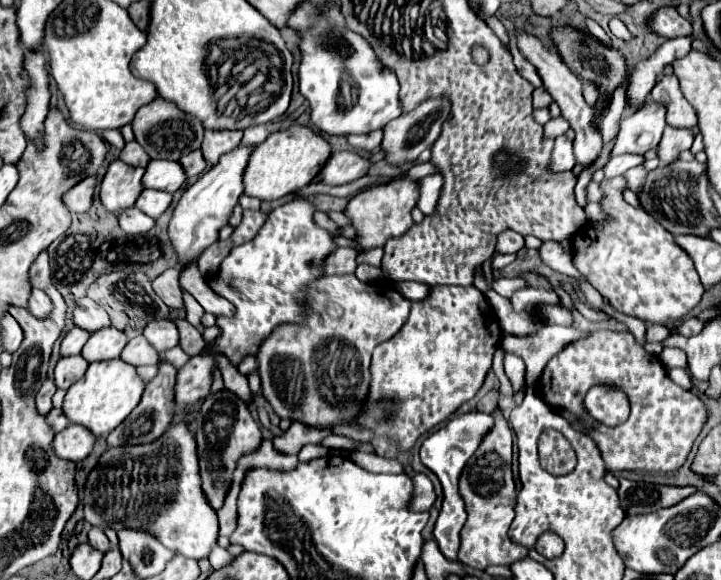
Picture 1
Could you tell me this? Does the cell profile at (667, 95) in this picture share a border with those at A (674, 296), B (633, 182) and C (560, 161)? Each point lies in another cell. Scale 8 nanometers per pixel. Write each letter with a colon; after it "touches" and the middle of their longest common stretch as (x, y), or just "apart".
A: apart
B: apart
C: apart

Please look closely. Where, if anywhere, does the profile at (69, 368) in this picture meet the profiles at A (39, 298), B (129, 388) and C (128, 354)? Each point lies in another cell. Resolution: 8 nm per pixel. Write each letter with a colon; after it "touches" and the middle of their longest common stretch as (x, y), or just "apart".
A: apart
B: touches (79, 378)
C: apart

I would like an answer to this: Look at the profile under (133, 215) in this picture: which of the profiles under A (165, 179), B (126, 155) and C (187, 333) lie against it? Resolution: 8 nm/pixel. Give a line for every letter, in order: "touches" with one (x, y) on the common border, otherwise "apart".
A: apart
B: apart
C: apart

